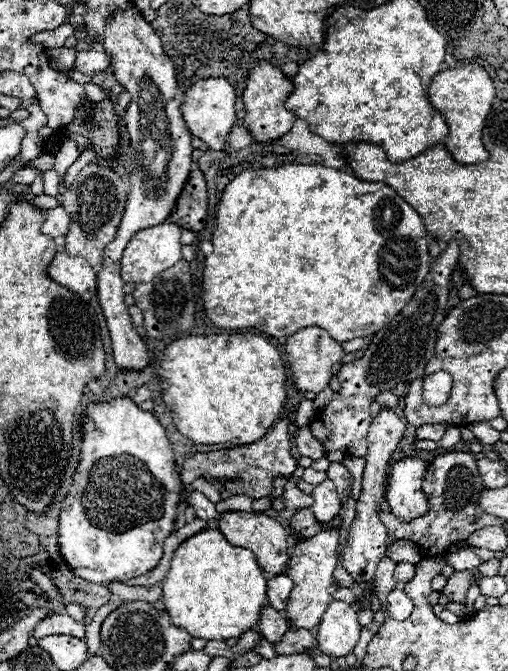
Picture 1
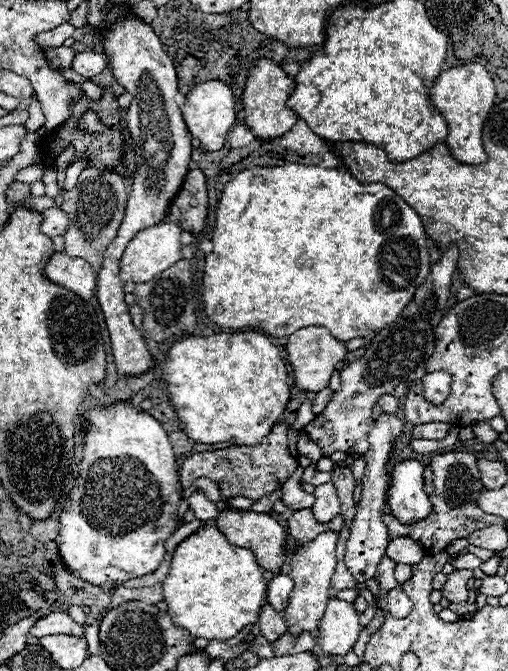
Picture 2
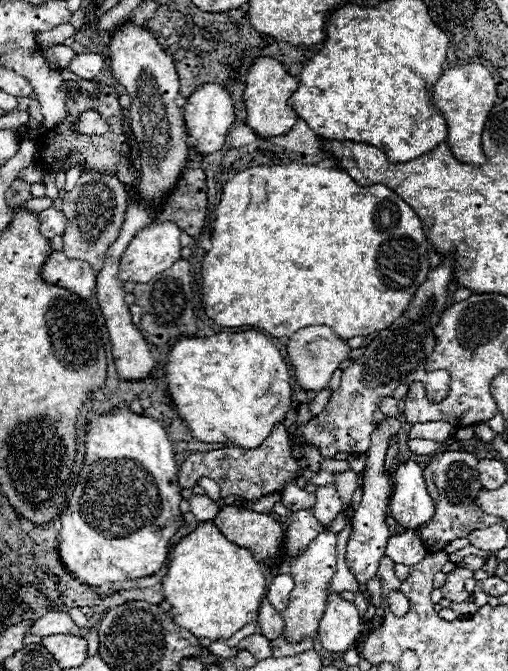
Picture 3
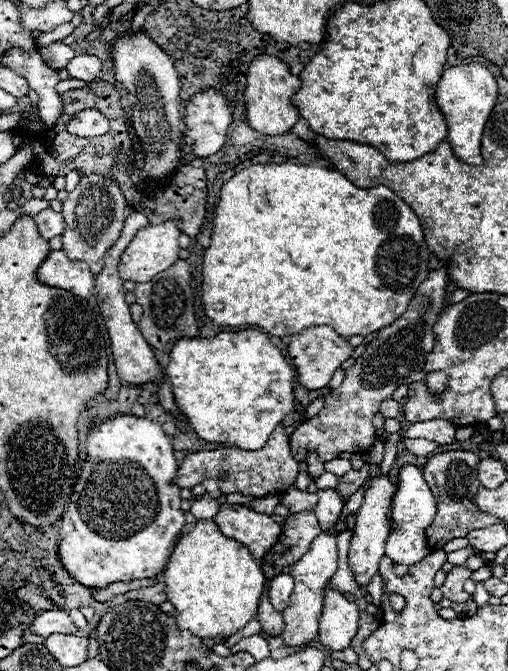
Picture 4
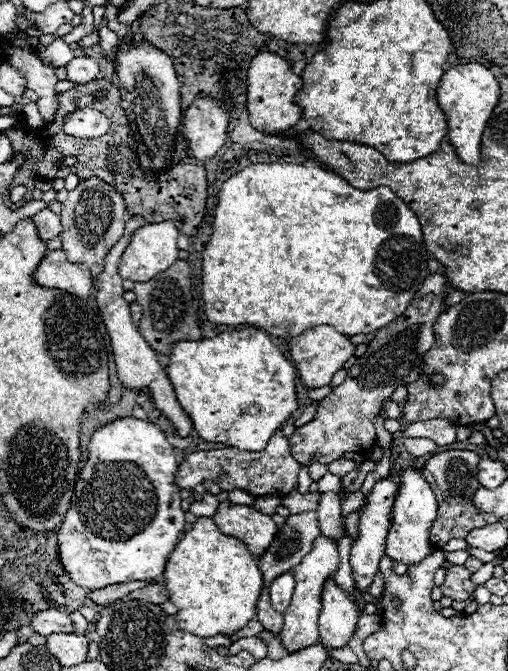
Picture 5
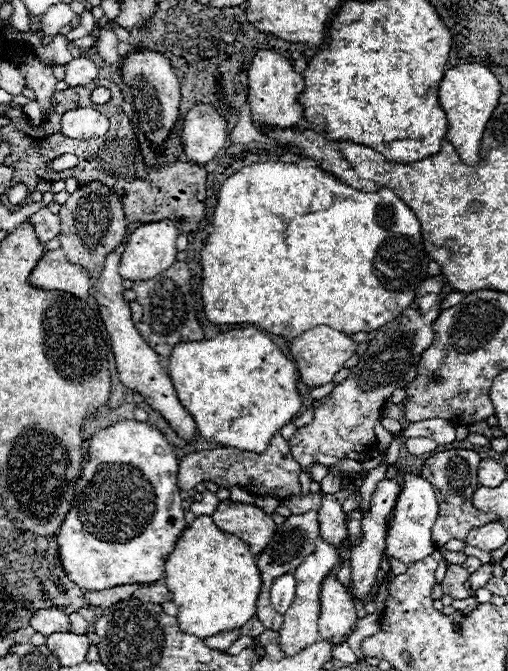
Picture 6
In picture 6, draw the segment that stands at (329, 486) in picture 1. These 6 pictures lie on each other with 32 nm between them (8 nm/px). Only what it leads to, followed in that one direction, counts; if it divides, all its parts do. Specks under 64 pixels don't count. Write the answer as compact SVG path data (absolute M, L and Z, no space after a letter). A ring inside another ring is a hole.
M334 494L322 496L318 520L320 520L320 536L324 540L330 540L336 548L340 546L342 540L348 538L348 530L344 524L344 512L342 512L342 506Z

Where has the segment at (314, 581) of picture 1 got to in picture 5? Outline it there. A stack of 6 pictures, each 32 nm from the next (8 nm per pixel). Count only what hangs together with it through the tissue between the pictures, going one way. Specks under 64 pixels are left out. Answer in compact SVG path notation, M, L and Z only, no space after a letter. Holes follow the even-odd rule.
M318 536L318 540L314 540L314 546L310 550L310 554L306 554L302 558L302 562L292 568L292 576L296 580L296 588L294 588L294 596L290 600L290 606L284 612L284 628L280 632L280 640L284 642L282 646L288 652L296 652L302 650L310 644L318 642L318 616L322 610L322 590L328 578L332 578L332 574L338 568L338 550L336 550L336 542L332 538L326 536Z

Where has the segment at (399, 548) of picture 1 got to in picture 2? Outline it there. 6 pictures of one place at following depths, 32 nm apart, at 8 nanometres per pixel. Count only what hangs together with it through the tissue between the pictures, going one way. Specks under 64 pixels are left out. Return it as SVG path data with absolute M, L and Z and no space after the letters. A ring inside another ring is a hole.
M402 536L394 542L388 542L386 556L390 560L394 560L396 564L402 562L402 564L412 564L414 566L424 558L424 552L422 552L422 546L416 540L410 540L410 538Z

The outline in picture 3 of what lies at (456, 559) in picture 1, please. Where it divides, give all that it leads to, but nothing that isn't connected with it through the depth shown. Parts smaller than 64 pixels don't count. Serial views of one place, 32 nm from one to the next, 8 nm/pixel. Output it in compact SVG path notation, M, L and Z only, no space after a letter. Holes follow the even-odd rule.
M470 554L470 556L466 556L466 558L462 558L462 562L458 562L456 566L458 568L468 568L468 570L478 570L478 568L482 568L484 566L484 562L486 560L482 560L482 558L478 558L478 556L474 556L474 554Z

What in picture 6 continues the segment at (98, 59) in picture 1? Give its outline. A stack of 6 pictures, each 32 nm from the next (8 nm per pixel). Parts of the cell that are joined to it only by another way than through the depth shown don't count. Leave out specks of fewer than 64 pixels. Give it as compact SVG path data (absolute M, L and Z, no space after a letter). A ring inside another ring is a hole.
M72 58L68 64L66 64L66 82L76 88L76 86L86 86L88 82L96 80L96 74L98 74L98 66L94 64L94 60L90 58Z

